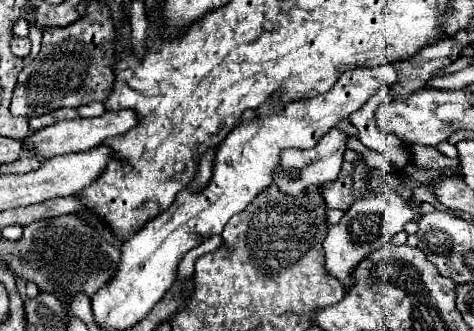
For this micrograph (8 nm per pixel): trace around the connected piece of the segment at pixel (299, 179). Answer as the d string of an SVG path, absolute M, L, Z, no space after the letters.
M332 129L312 149L304 149L304 151L286 149L286 151L282 151L280 171L274 175L274 183L280 187L282 193L302 195L310 185L322 187L322 183L334 181L340 173L340 167L342 167L342 155L344 155L344 149L346 149L346 139L348 139L348 135L342 129Z

